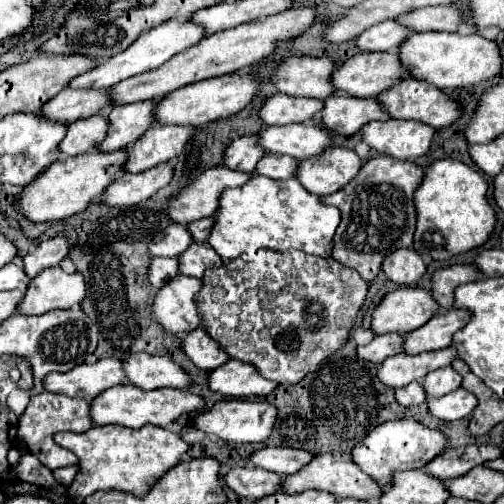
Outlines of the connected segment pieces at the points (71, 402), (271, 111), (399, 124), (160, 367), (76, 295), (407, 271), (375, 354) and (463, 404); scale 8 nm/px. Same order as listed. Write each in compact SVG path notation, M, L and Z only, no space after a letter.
M40 393L32 395L30 403L24 411L24 415L18 421L18 439L24 439L28 443L28 451L36 455L42 465L48 469L58 469L66 465L78 465L78 457L54 443L54 435L58 431L88 431L94 427L94 421L90 419L90 401L86 399L70 399L66 395L54 395L54 393Z
M274 95L270 97L262 111L260 119L266 125L290 125L290 123L304 123L310 121L316 113L320 113L324 101L320 99L304 99L304 97L290 97L290 95Z
M372 121L362 127L364 141L382 155L394 159L416 159L428 153L434 137L434 129L420 121Z
M138 353L124 361L124 369L130 383L142 389L188 389L192 383L192 375L180 365L176 365L170 357Z
M60 267L44 269L28 285L26 297L20 303L20 313L42 315L54 309L70 309L86 297L82 273L66 273Z
M398 249L384 259L382 271L398 285L412 285L426 273L426 263L414 249Z
M386 333L386 335L378 335L372 343L358 347L358 357L372 361L372 363L382 363L384 359L398 355L404 351L402 347L402 335L398 333Z
M462 387L448 393L446 397L440 399L428 399L430 413L434 417L440 417L444 421L454 421L454 419L464 419L470 417L470 411L474 411L474 405L478 405L478 399L474 393L464 391Z

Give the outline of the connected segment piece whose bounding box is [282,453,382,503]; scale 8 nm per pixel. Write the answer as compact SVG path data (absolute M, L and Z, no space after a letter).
M330 453L316 455L312 459L312 463L306 465L302 471L298 471L294 475L286 475L282 487L286 493L302 493L308 489L320 489L320 491L328 491L340 499L352 497L352 499L370 501L370 503L378 503L378 499L382 495L382 487L370 475L366 475L352 459L346 461L342 455L330 455Z

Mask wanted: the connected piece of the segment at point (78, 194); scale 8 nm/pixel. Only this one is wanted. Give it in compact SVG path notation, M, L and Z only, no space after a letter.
M120 149L112 153L92 151L86 155L76 155L64 161L56 161L42 175L38 175L34 183L24 187L24 191L18 195L18 209L34 223L58 221L82 213L90 203L100 199L100 195L106 191L106 187L112 183L112 179L118 173L124 173L126 159L128 159L128 151Z

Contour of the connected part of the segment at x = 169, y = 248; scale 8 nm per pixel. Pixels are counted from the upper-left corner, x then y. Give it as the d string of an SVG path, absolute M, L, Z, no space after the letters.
M170 225L166 233L150 243L150 253L154 257L178 257L182 251L186 251L186 247L190 247L190 243L194 243L194 239L186 227Z

